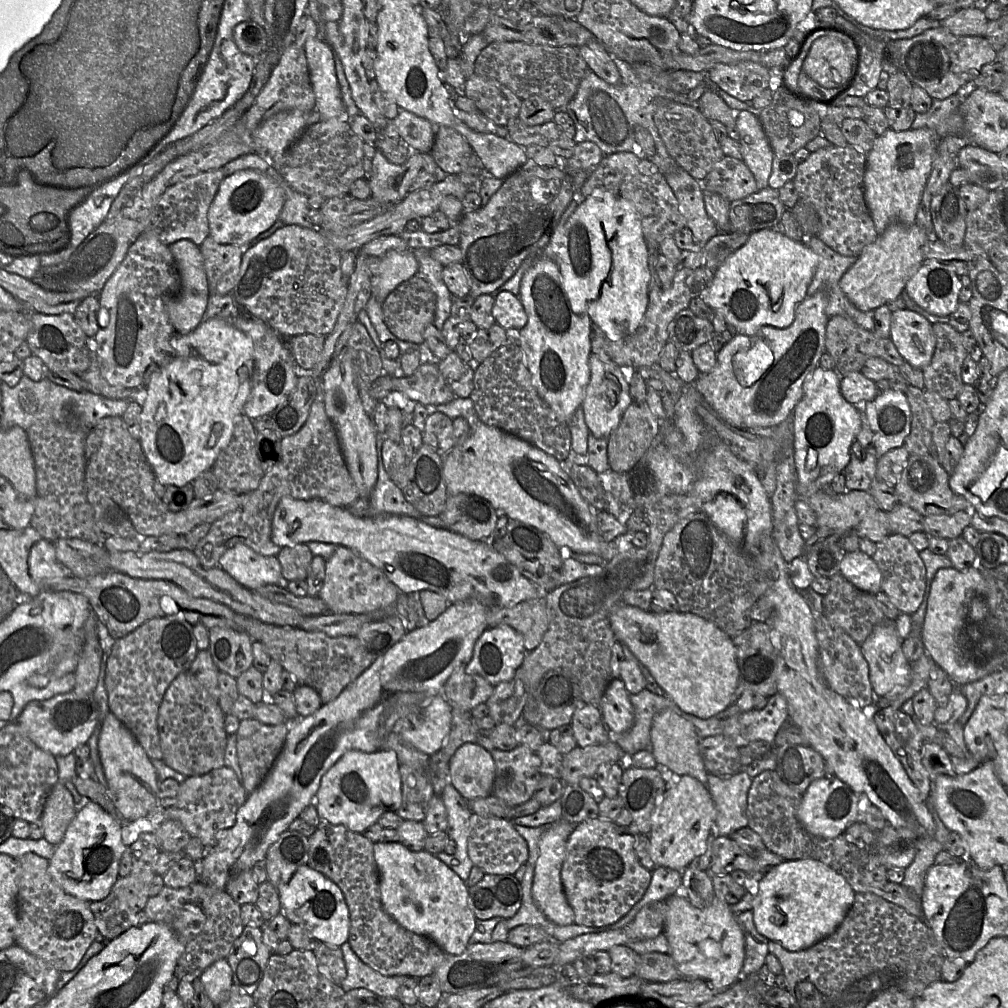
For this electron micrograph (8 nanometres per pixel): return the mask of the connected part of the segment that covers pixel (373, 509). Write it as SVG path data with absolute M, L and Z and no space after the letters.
M382 456L378 459L378 478L369 499L369 517L406 515L420 520L423 516L404 498L399 487L390 480Z

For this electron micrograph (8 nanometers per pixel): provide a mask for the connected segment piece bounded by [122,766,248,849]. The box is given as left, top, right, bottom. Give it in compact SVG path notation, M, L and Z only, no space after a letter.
M227 766L210 771L207 774L188 777L180 783L178 794L174 798L159 799L146 817L122 824L122 840L130 846L141 833L156 833L165 820L179 821L191 837L200 839L206 849L217 843L216 834L235 824L236 813L245 803L248 793L241 785L235 772Z

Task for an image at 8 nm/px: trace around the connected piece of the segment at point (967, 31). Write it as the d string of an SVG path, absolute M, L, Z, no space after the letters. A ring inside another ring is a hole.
M975 7L959 9L941 23L942 27L957 36L983 36L987 25L984 11Z

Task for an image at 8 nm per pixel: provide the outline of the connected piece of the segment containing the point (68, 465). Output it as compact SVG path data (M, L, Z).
M119 416L99 420L88 432L57 423L36 424L26 432L36 474L36 503L30 527L51 542L62 538L78 538L103 546L107 536L122 538L166 534L181 536L200 524L213 524L226 514L239 509L246 501L248 493L217 489L206 498L196 497L182 511L171 511L154 491L156 476L139 440L130 434L126 423Z

